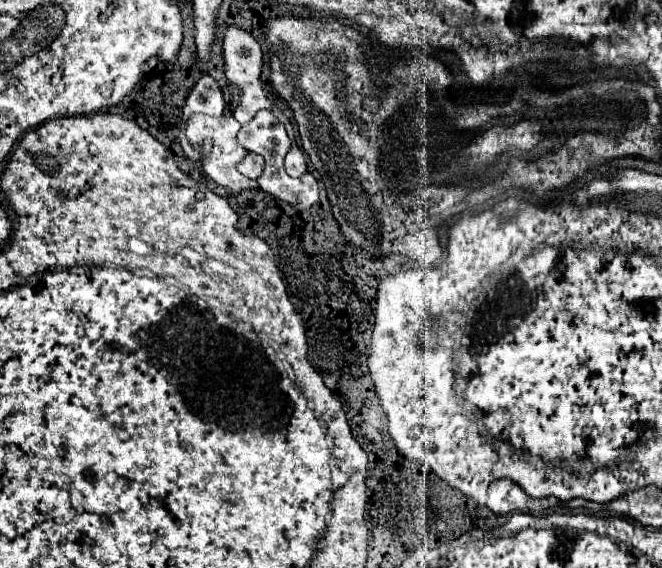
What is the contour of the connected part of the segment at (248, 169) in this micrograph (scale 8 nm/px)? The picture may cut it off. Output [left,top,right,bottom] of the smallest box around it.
[237,153,265,179]

